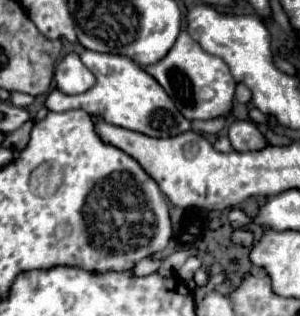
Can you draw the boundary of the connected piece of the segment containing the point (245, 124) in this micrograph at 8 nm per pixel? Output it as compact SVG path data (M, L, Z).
M235 121L229 127L229 141L231 141L231 147L239 153L259 151L269 145L269 141L261 135L261 131L253 121Z

